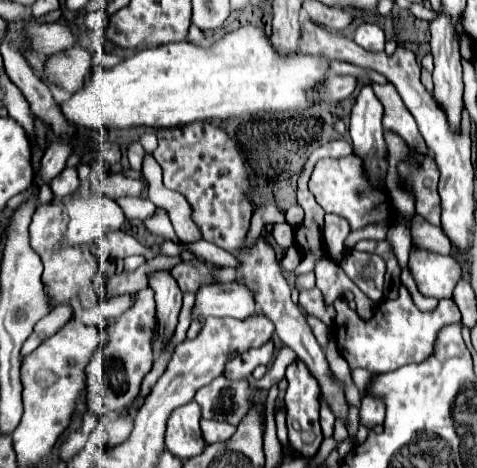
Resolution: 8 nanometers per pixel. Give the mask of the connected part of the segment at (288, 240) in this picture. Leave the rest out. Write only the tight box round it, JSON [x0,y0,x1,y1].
[271,223,294,249]

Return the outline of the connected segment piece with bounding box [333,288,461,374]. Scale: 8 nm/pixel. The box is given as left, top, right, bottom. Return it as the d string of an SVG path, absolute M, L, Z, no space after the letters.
M403 288L399 298L383 300L379 310L375 310L371 320L359 318L343 298L335 300L337 318L333 324L333 334L341 356L351 368L365 368L369 372L393 372L405 364L421 364L427 356L433 356L437 332L443 326L461 322L461 312L453 300L441 300L433 312L421 312L411 300L411 294Z

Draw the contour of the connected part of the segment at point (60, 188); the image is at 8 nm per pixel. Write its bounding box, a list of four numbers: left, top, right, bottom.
[51,168,79,200]

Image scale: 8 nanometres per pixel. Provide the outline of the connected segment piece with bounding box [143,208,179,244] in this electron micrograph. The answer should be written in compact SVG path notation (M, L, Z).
M157 208L151 218L143 220L143 226L145 226L151 234L155 234L155 236L159 236L159 238L173 240L175 244L179 244L179 238L177 238L177 234L175 234L175 230L173 230L173 226L171 226L171 222L169 222L169 216L167 216L167 212L165 212L163 208Z

